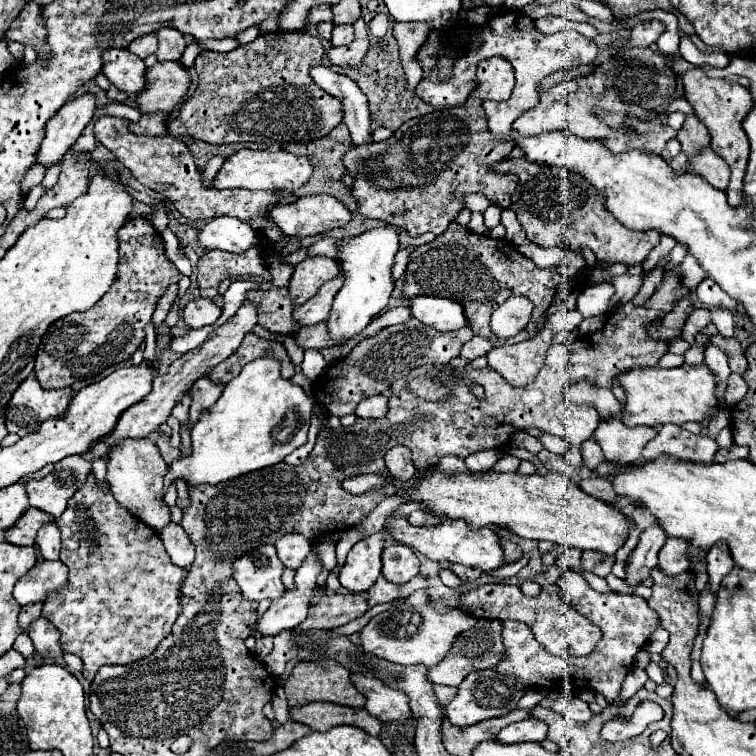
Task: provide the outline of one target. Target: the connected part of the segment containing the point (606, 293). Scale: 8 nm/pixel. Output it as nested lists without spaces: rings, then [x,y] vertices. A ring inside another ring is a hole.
[[[597,284],[597,286],[587,286],[581,290],[577,298],[577,312],[581,312],[585,318],[605,314],[609,298],[613,296],[613,286],[611,284]]]

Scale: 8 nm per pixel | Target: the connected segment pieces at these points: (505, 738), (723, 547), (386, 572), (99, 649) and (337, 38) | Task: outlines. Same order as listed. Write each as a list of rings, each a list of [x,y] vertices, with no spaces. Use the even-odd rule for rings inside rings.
[[[521,720],[515,724],[505,726],[499,734],[497,734],[497,742],[499,744],[517,744],[517,742],[543,742],[547,734],[547,726],[541,720]]]
[[[717,542],[711,552],[707,552],[707,574],[709,574],[709,588],[713,594],[717,594],[721,580],[735,568],[735,562],[731,558],[729,546],[725,542]]]
[[[387,546],[383,550],[383,576],[393,584],[407,584],[419,572],[417,554],[403,546]]]
[[[89,474],[87,482],[67,500],[67,510],[57,522],[63,540],[61,562],[69,568],[69,584],[47,596],[41,616],[53,622],[61,632],[63,652],[77,654],[83,660],[81,672],[87,680],[93,680],[103,664],[131,664],[151,656],[179,616],[179,586],[187,570],[169,560],[159,534],[131,516],[127,508],[119,506],[107,482],[97,482],[93,474]]]
[[[351,24],[333,26],[333,36],[331,36],[333,46],[345,46],[351,42],[353,42],[353,26]]]

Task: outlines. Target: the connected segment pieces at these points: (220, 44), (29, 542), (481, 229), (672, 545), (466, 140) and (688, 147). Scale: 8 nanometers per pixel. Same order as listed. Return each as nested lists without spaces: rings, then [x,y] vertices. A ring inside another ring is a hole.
[[[219,38],[219,40],[201,40],[205,50],[215,50],[215,52],[227,52],[227,50],[235,50],[241,44],[235,38]]]
[[[29,508],[19,518],[19,522],[5,532],[5,540],[11,542],[11,544],[15,544],[15,546],[33,546],[37,530],[43,524],[49,524],[49,522],[55,524],[55,518],[51,518],[51,514],[43,514],[43,510]]]
[[[473,212],[473,214],[471,214],[471,222],[467,224],[467,228],[469,228],[473,234],[489,236],[489,228],[485,228],[485,224],[483,224],[483,214],[479,214],[479,212]]]
[[[667,538],[665,546],[659,552],[657,568],[667,576],[677,576],[689,570],[689,560],[685,556],[685,542],[679,538]]]
[[[473,94],[461,108],[435,110],[431,114],[407,120],[399,126],[399,130],[395,130],[395,134],[389,140],[373,142],[345,152],[343,164],[347,168],[347,174],[355,176],[351,194],[357,198],[359,212],[363,216],[379,218],[387,224],[407,230],[411,236],[421,236],[425,232],[433,232],[435,236],[439,236],[447,230],[449,222],[457,218],[459,210],[465,208],[467,194],[483,194],[495,206],[509,208],[511,194],[517,186],[518,178],[515,175],[500,175],[493,172],[491,164],[505,160],[513,146],[515,144],[509,138],[499,140],[489,134],[481,100]]]
[[[687,116],[683,128],[677,134],[677,140],[681,142],[683,154],[687,158],[693,158],[695,154],[701,154],[703,148],[709,148],[711,138],[707,128],[697,120],[697,116]]]

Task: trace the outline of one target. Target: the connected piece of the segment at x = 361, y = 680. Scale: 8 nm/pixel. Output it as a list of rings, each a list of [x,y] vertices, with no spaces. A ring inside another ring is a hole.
[[[371,674],[367,676],[351,676],[355,686],[363,692],[363,696],[367,698],[365,710],[379,718],[381,722],[407,722],[411,716],[409,712],[409,700],[405,694],[385,688],[383,682],[379,678],[373,678]]]

